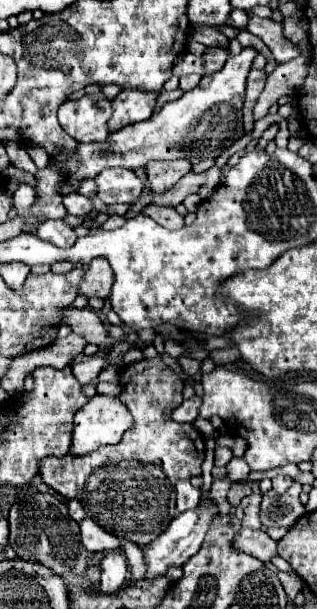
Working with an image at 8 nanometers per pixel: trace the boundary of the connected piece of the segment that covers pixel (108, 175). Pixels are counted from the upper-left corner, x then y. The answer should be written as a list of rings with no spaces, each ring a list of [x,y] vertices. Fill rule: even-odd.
[[[109,168],[95,176],[97,196],[105,204],[127,204],[135,200],[141,190],[143,182],[133,174],[133,170],[125,168]]]

